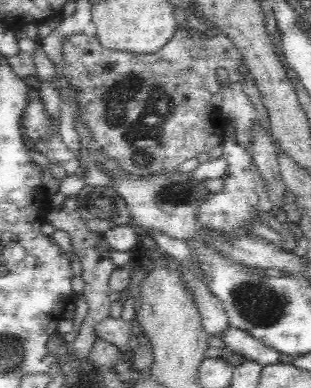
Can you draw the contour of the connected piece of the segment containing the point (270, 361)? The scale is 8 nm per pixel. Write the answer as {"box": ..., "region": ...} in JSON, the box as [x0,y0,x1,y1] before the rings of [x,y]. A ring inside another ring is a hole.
{"box":[220,325,280,366],"region":[[[228,325],[222,333],[220,340],[226,345],[230,354],[240,354],[248,360],[254,360],[260,366],[277,364],[280,354],[262,344],[247,331]]]}

